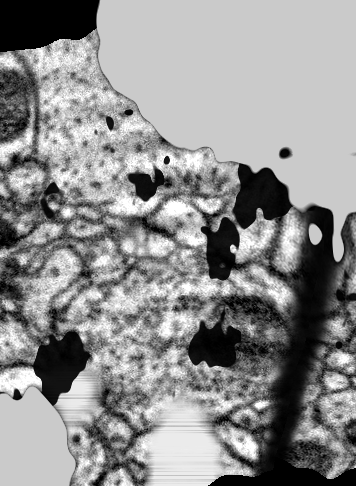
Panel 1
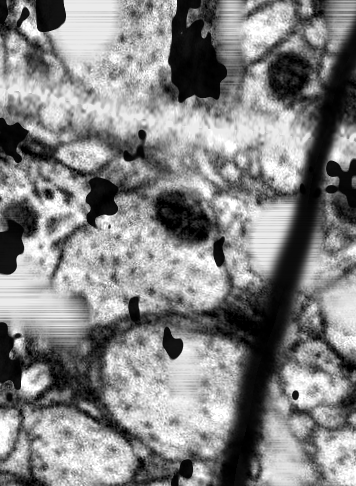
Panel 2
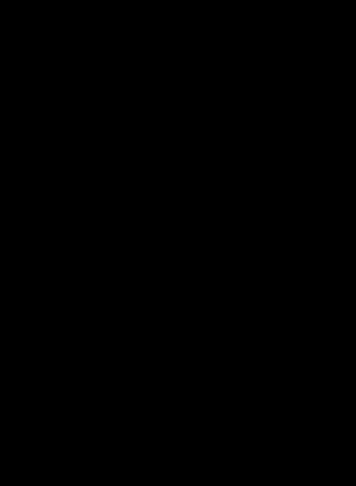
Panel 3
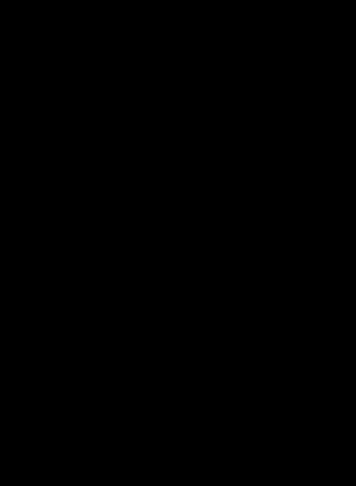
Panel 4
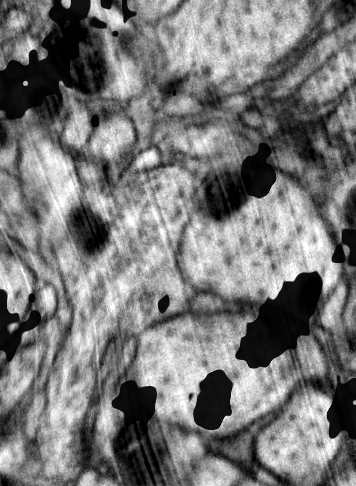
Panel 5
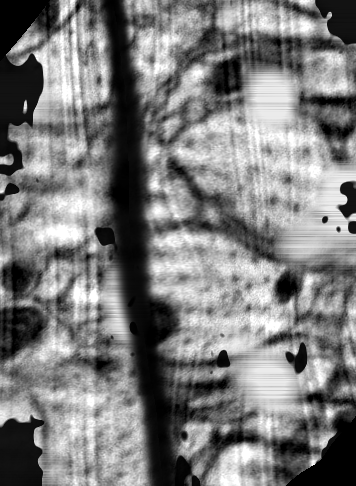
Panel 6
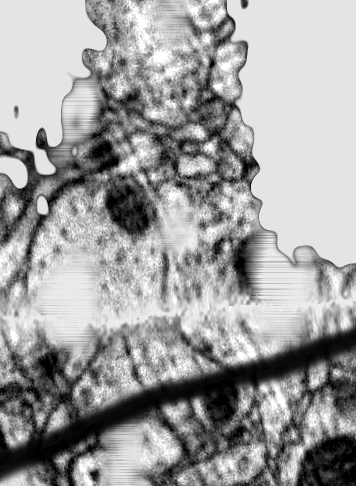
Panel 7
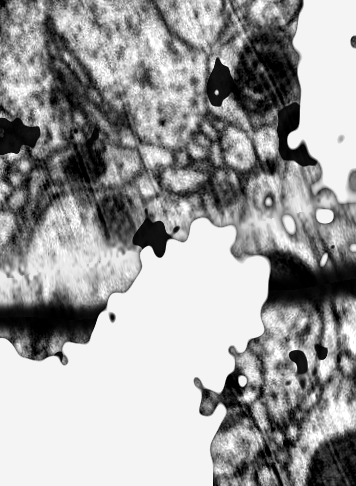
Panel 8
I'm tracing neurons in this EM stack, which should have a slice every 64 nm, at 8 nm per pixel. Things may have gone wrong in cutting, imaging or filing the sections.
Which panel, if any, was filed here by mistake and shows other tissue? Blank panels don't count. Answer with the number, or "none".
1

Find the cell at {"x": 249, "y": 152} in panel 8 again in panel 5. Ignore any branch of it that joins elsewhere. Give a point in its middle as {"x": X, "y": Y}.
{"x": 111, "y": 138}

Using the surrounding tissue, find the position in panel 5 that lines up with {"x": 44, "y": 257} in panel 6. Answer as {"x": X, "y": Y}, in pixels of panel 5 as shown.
{"x": 56, "y": 134}

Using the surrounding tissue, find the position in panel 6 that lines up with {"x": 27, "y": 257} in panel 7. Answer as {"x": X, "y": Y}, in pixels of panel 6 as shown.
{"x": 267, "y": 343}

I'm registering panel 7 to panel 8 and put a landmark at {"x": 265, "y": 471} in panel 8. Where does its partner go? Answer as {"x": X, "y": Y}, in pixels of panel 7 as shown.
{"x": 262, "y": 485}

